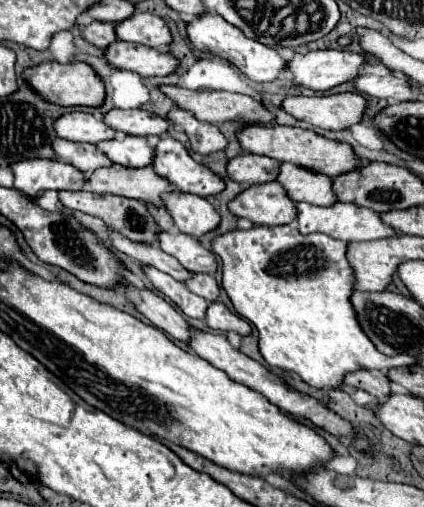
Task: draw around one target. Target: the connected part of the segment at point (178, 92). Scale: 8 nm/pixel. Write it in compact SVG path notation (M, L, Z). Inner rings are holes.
M159 86L159 90L171 98L179 108L191 112L195 118L201 122L211 122L211 124L221 124L225 120L239 120L243 124L265 124L273 120L273 114L255 98L247 94L233 94L233 92L203 92L203 90L187 90L181 86Z

